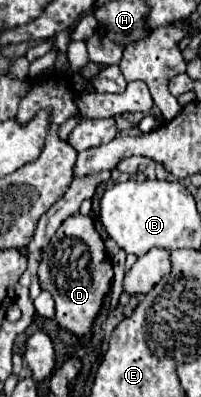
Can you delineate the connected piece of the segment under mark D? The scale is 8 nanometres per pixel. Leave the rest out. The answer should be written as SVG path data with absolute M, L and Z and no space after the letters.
M80 213L68 217L58 227L58 231L54 233L54 239L44 249L42 261L38 267L40 287L44 291L50 291L56 301L56 321L60 323L60 327L76 335L90 333L90 327L102 309L104 297L110 291L112 277L114 277L112 263L106 257L102 237L96 231L92 217L86 217Z

